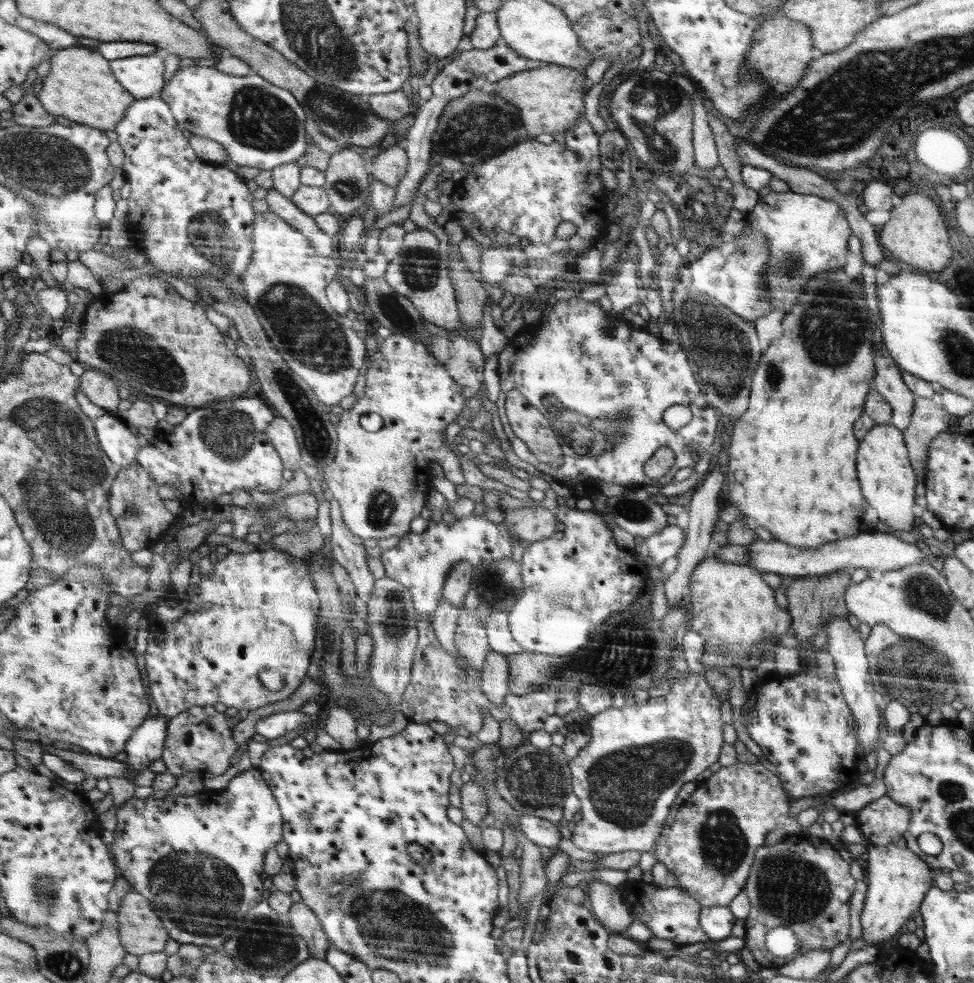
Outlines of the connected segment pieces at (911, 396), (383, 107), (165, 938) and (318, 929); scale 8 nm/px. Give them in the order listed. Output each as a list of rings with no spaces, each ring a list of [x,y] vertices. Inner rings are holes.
[[[875,352],[877,379],[874,388],[892,407],[891,423],[902,431],[910,424],[916,395],[904,384],[901,368],[895,360]]]
[[[403,89],[387,92],[384,94],[374,94],[368,96],[366,102],[370,106],[370,110],[388,122],[394,123],[403,116],[410,113],[410,91]]]
[[[134,890],[127,894],[117,913],[122,943],[128,953],[142,958],[166,950],[172,936],[166,929],[165,921],[141,892]]]
[[[293,903],[288,913],[290,924],[304,940],[310,958],[325,960],[332,945],[314,911],[304,903]]]

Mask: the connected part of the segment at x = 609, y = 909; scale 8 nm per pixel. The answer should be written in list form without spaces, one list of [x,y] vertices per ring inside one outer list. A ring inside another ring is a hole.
[[[590,881],[589,906],[593,915],[611,932],[625,934],[633,923],[629,908],[623,903],[620,888],[602,881]]]

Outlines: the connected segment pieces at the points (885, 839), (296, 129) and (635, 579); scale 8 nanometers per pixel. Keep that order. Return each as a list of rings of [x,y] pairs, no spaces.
[[[886,794],[866,803],[855,817],[854,824],[866,836],[869,846],[886,846],[908,830],[911,810]]]
[[[182,67],[167,82],[163,100],[173,108],[182,128],[196,136],[219,142],[232,162],[264,170],[296,161],[306,150],[304,110],[288,89],[267,81],[258,73],[234,76],[216,67]]]
[[[558,496],[559,507],[554,510],[558,521],[564,524],[564,530],[525,545],[522,560],[519,560],[525,588],[516,606],[508,612],[508,620],[514,640],[524,651],[558,656],[582,653],[595,640],[597,628],[601,628],[614,614],[618,615],[633,606],[634,601],[646,593],[650,574],[642,560],[638,562],[632,554],[616,546],[612,530],[608,530],[594,506],[591,511],[582,512],[577,508],[568,508],[566,502],[565,498]]]

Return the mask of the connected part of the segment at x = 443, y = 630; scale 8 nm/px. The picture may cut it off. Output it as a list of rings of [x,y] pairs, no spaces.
[[[444,598],[433,612],[432,625],[436,630],[437,639],[451,655],[460,655],[455,645],[457,620],[460,618],[459,608],[448,604]]]

